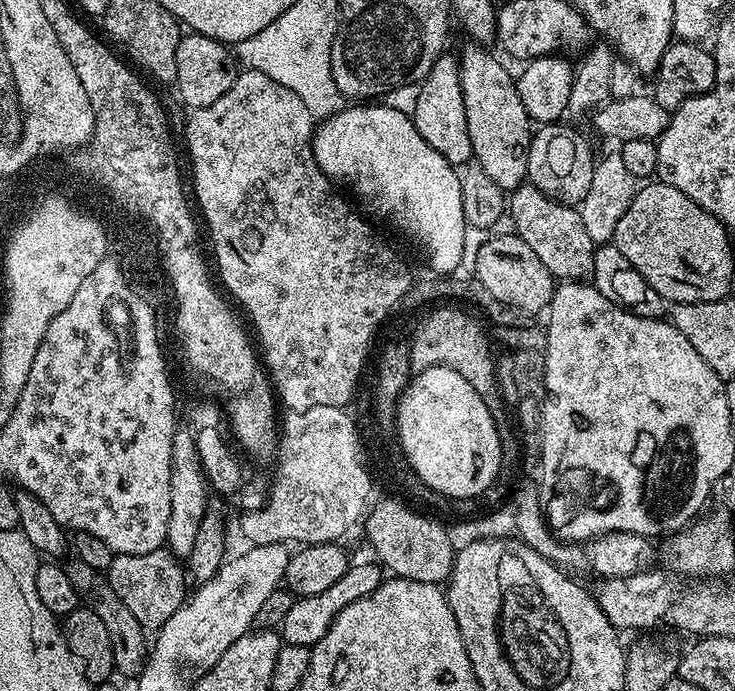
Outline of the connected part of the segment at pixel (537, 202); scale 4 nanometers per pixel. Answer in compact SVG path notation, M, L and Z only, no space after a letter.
M527 182L521 184L511 191L508 198L508 215L514 222L516 227L515 235L522 238L522 242L526 242L526 246L530 246L530 250L534 250L534 254L538 254L538 262L542 262L542 266L546 266L546 270L550 270L553 278L560 282L588 282L592 279L592 271L594 270L594 245L590 234L586 234L586 226L582 226L582 218L579 209L567 204L560 204L556 200L552 200L549 196L542 194L536 187Z

